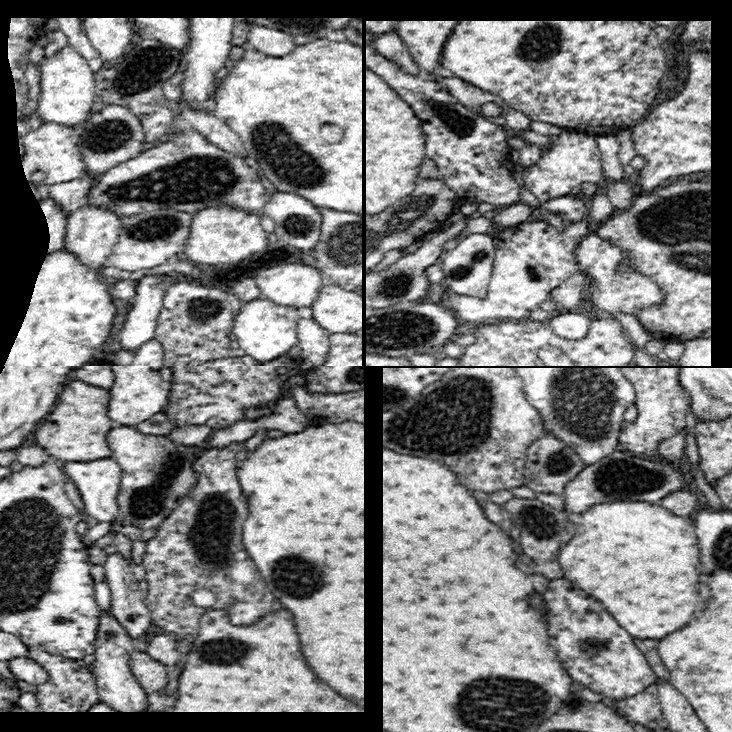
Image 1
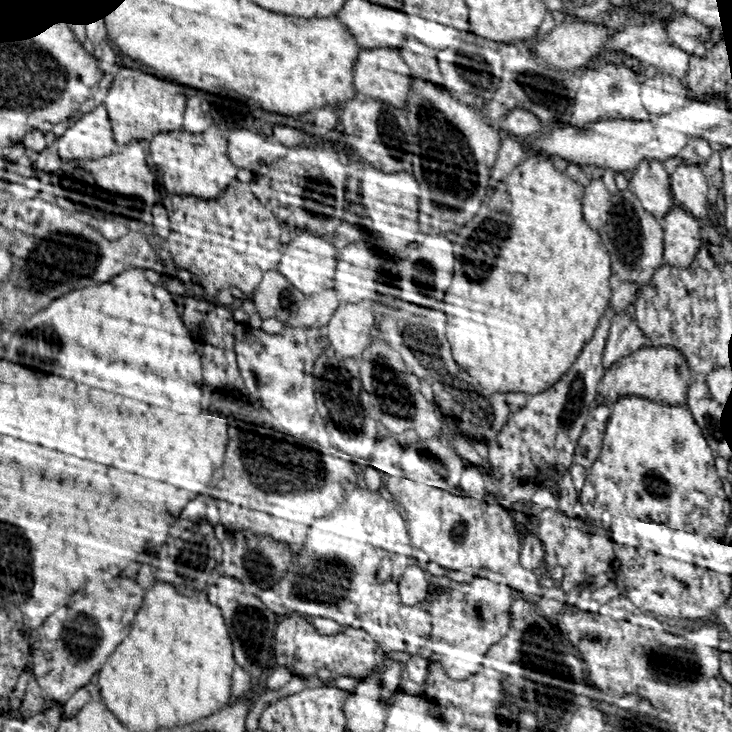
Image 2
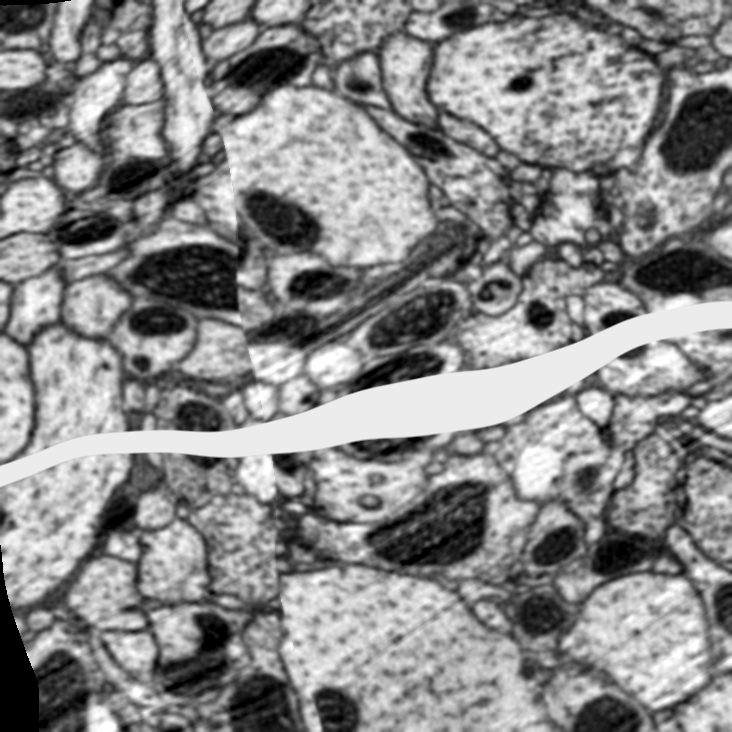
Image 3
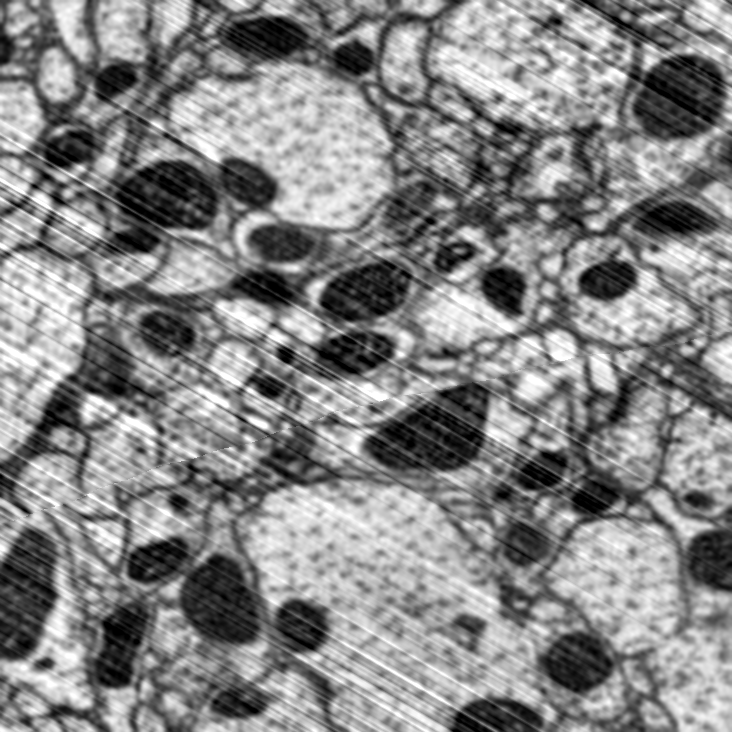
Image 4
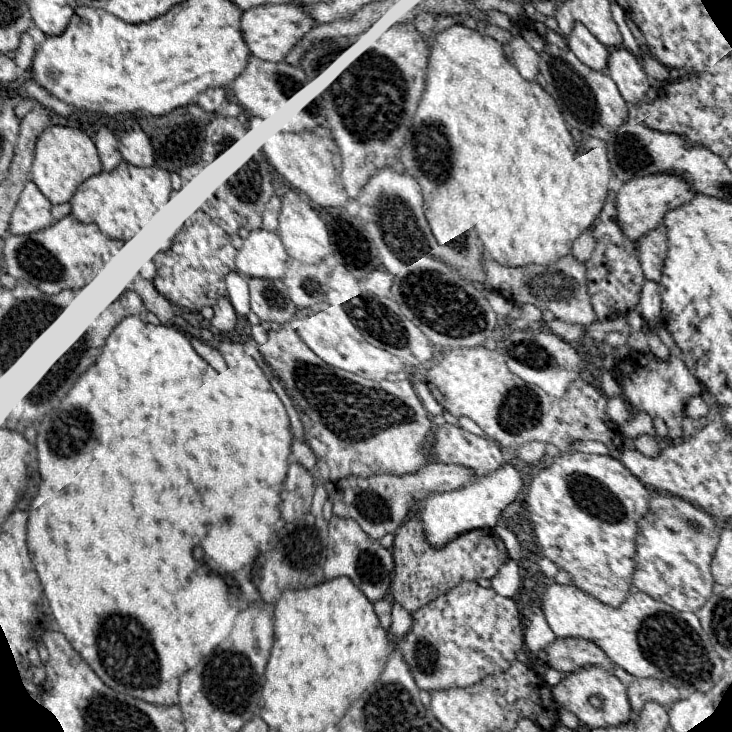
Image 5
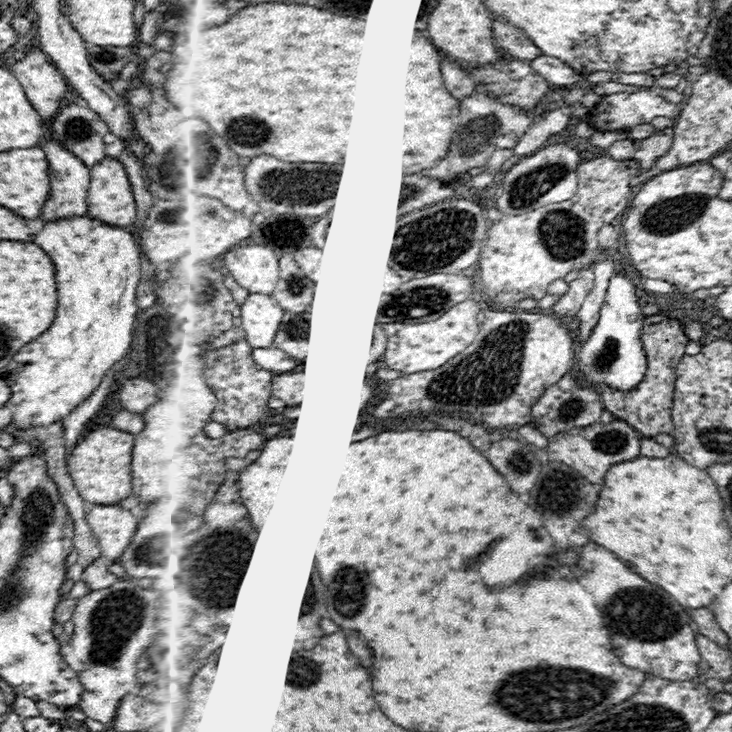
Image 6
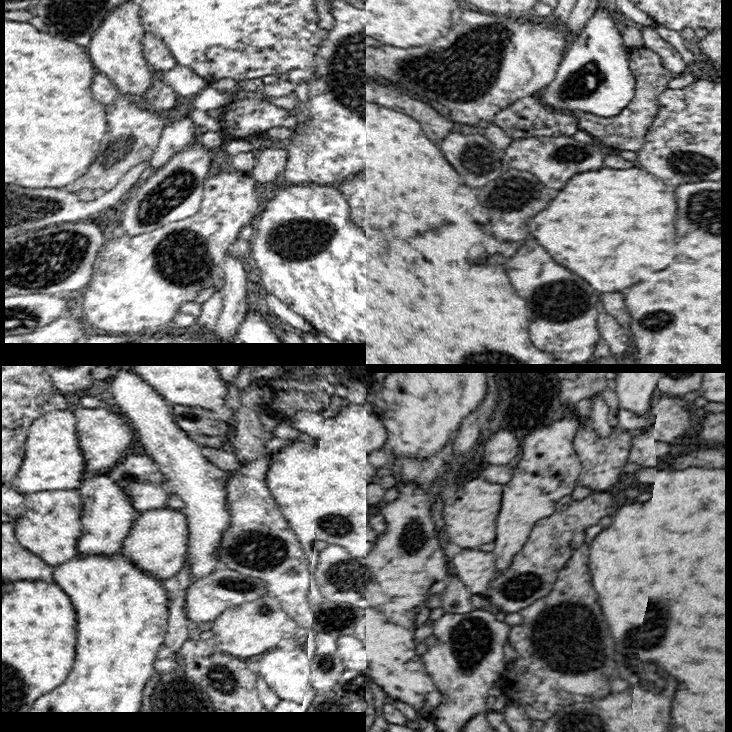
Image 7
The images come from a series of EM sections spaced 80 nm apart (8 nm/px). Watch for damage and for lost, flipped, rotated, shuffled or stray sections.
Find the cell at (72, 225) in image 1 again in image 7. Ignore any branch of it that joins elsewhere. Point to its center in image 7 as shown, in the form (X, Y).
(158, 546)

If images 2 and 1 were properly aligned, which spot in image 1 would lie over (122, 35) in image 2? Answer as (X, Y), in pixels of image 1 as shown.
(6, 432)

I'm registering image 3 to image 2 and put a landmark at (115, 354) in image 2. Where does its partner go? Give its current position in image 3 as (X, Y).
(344, 638)

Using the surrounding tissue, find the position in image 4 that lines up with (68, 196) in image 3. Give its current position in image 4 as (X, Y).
(52, 104)

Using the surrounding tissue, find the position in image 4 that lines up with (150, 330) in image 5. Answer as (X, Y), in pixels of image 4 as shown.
(260, 512)

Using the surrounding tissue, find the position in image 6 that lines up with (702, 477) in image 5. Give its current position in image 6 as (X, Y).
(720, 114)

